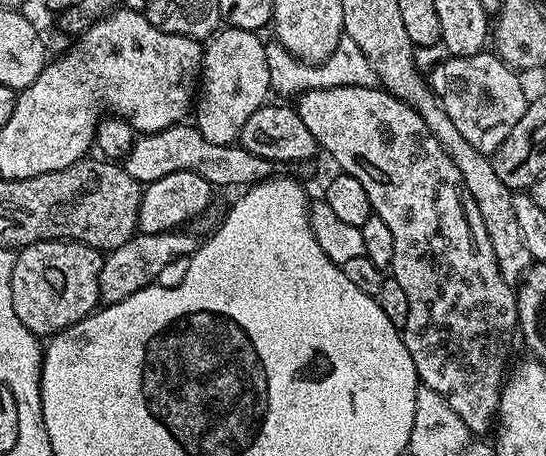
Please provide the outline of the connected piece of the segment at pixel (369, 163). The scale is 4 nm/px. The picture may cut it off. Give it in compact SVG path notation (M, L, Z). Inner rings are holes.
M337 86L336 88L316 88L303 94L297 95L296 109L300 120L304 120L308 132L318 142L323 151L334 157L334 162L338 165L337 169L348 176L356 176L360 180L364 192L368 192L368 200L373 213L388 224L388 229L392 232L396 252L394 253L394 265L392 267L392 277L398 281L400 288L408 296L408 320L405 326L401 327L402 339L408 348L408 356L412 356L412 364L416 364L418 381L421 385L427 386L432 392L440 392L448 404L452 404L452 412L464 420L464 424L475 435L482 436L486 429L491 429L495 421L500 396L502 395L502 383L508 374L506 361L510 358L510 345L516 342L516 331L518 330L518 296L515 287L509 286L500 276L500 268L496 268L496 252L492 252L492 240L488 240L488 228L484 228L484 219L480 216L480 208L476 208L476 200L472 200L472 192L468 192L468 184L464 184L464 176L460 176L460 168L448 156L448 152L432 136L428 124L418 115L407 102L401 102L397 96L390 94L378 86Z

